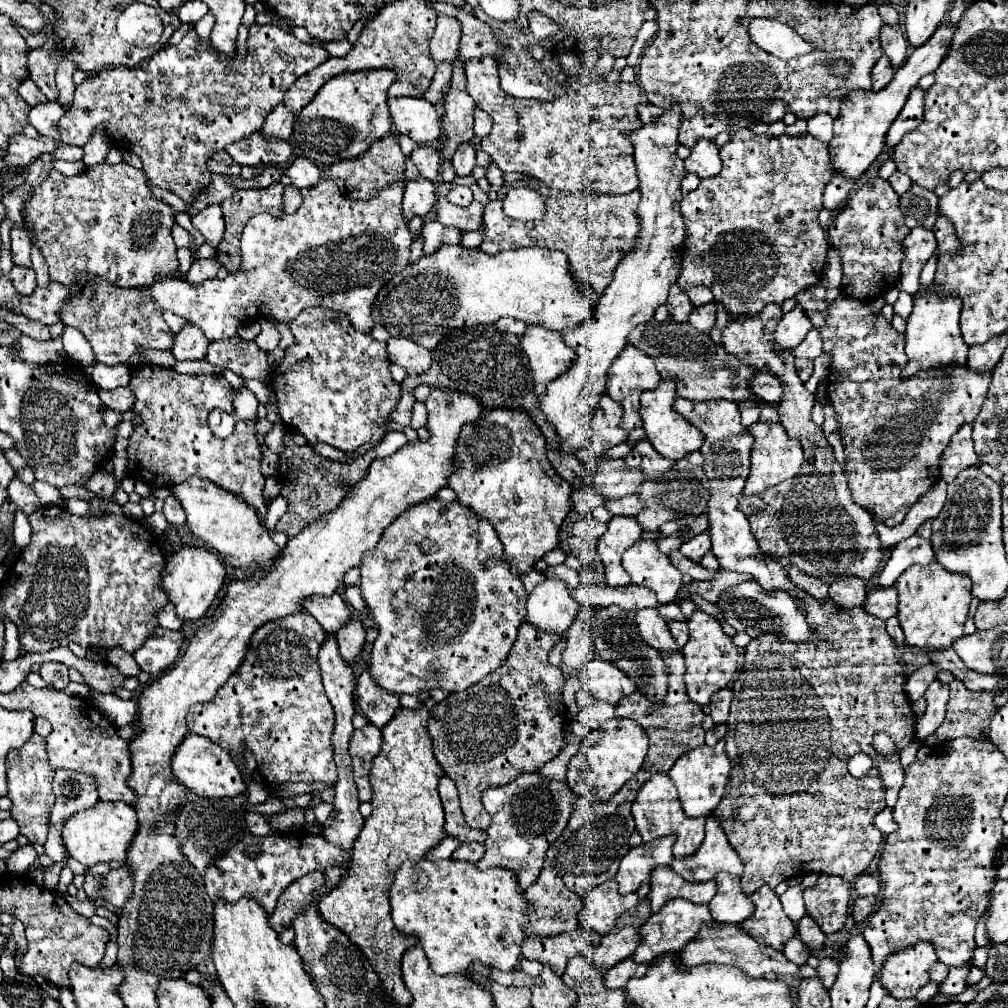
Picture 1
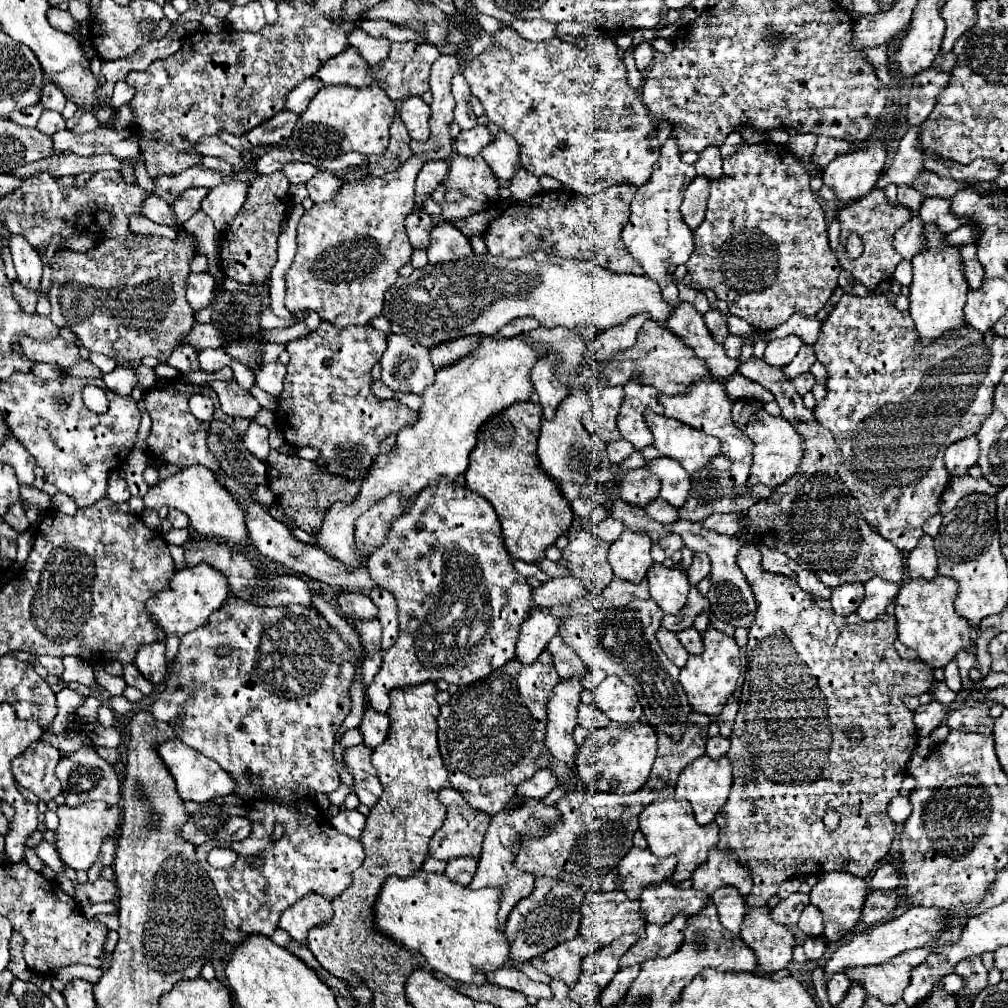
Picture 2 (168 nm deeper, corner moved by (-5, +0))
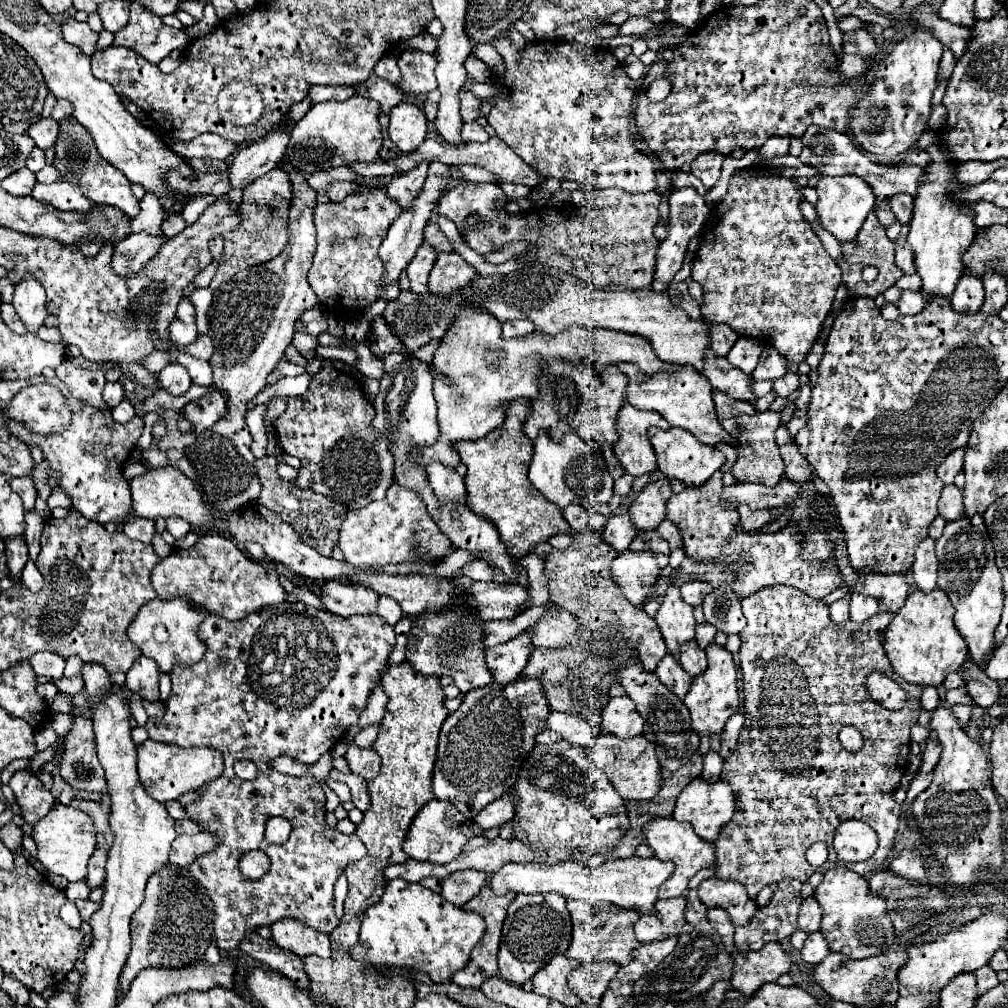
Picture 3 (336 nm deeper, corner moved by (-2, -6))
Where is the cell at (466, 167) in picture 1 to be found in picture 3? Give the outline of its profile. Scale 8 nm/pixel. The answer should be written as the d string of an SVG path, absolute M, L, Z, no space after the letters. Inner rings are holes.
M465 122L463 124L463 130L461 130L461 136L467 142L485 142L485 140L489 140L489 134L477 122Z

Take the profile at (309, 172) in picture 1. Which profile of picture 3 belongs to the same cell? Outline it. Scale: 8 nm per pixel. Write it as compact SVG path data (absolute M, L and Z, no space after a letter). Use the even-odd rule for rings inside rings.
M333 182L327 194L329 194L331 202L341 202L341 200L345 200L345 196L349 192L357 192L357 188L363 188L363 186L357 182Z

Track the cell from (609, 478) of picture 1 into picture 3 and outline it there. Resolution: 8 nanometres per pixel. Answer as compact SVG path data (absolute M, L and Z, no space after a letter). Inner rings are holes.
M667 478L647 484L635 498L635 502L629 506L629 514L633 524L639 530L657 530L657 524L667 518L665 504L671 496L671 484Z

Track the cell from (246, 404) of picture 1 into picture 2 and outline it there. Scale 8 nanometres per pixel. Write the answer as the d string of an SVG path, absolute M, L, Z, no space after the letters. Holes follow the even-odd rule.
M252 420L250 426L248 426L248 430L246 430L246 434L244 434L244 444L248 446L248 450L256 458L264 460L268 456L268 450L270 450L270 446L268 446L268 428L260 426L260 424L256 424Z

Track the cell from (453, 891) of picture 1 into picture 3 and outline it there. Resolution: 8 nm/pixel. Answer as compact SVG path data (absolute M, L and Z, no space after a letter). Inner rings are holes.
M401 878L385 886L385 894L373 904L363 918L359 944L351 948L353 960L367 962L375 968L401 966L425 972L435 984L451 978L453 972L465 968L473 946L481 940L485 922L477 912L465 912L445 902L439 894L429 892L421 884Z

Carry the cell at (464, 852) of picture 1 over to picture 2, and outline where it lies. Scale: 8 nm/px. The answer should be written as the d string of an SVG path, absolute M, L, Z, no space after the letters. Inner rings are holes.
M454 858L454 860L448 862L444 874L448 878L452 878L454 882L470 884L476 868L478 868L478 860L476 858Z

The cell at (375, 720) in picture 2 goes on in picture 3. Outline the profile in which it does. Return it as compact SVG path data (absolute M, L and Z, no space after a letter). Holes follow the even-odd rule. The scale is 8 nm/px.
M349 744L345 760L349 764L349 770L367 782L373 780L373 776L377 776L381 768L381 758L371 748L359 750L355 744Z

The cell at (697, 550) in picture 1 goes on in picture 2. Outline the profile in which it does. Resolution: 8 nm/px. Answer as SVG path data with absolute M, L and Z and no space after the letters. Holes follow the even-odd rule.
M694 554L694 562L688 570L688 580L690 584L698 584L704 576L710 574L710 562L708 562L708 556L706 554Z

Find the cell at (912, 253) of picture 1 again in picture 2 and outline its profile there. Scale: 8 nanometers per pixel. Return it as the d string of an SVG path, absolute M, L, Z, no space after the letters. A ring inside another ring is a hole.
M912 216L912 220L894 234L894 248L904 260L912 260L916 254L920 254L920 250L924 250L924 232L922 230L924 228L918 216Z

